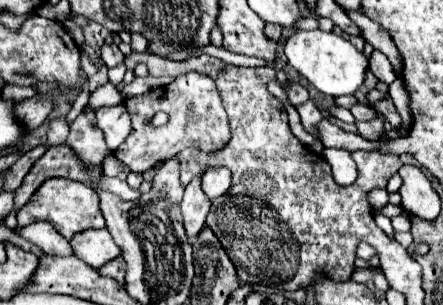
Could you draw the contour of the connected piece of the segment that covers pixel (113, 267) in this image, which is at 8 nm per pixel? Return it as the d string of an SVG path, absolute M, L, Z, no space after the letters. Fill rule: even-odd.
M118 256L116 260L110 260L108 264L104 264L104 268L100 268L100 272L104 272L104 276L112 276L114 280L120 280L120 284L124 284L124 272L126 272L124 258Z

